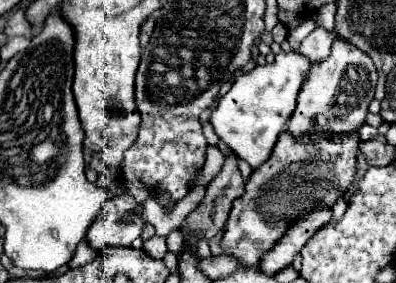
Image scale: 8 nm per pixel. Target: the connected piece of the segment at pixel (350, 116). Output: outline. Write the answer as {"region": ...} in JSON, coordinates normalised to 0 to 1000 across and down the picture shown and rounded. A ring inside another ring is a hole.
{"region":[[[846,138],[836,194],[821,216],[790,230],[775,258],[775,279],[750,343],[750,385],[725,435],[725,463],[750,498],[765,491],[770,470],[811,470],[816,484],[841,491],[902,463],[922,435],[927,378],[947,329],[947,293],[952,251],[942,216],[917,180],[902,180],[902,166],[881,166],[881,152]]]}

